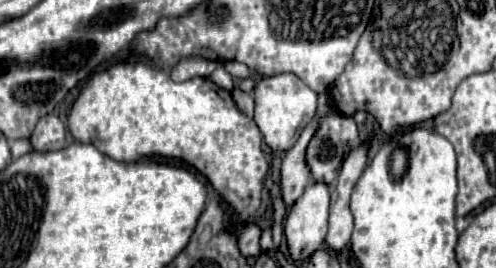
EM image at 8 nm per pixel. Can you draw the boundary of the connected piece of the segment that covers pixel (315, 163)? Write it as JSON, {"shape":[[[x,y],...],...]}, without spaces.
{"shape":[[[335,112],[323,114],[305,154],[313,182],[327,182],[331,186],[339,176],[349,148],[359,142],[359,128],[353,118]]]}

